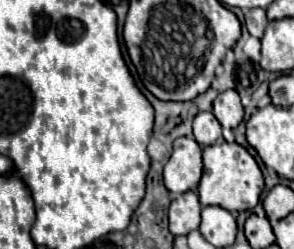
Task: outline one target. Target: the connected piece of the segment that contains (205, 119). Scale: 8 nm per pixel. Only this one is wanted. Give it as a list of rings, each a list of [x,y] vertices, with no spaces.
[[[198,113],[194,119],[194,137],[202,147],[222,143],[222,125],[212,113]]]

